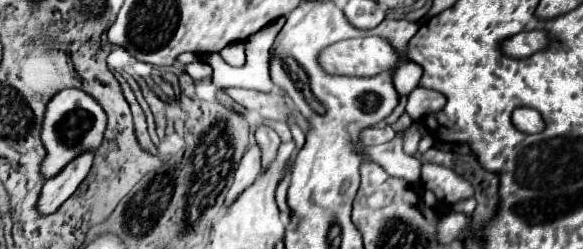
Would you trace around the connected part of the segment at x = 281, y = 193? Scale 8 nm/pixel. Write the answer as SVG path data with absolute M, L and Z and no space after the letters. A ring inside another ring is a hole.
M290 169L288 173L286 173L286 177L284 177L284 181L280 183L280 187L277 187L276 190L276 203L280 205L280 211L286 215L286 217L290 217L290 207L288 207L287 201L287 189L290 183Z

